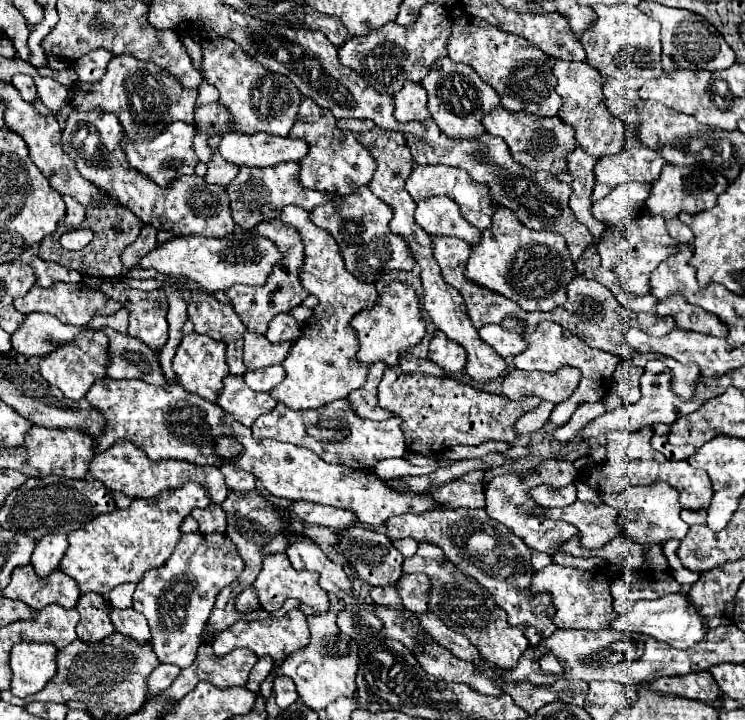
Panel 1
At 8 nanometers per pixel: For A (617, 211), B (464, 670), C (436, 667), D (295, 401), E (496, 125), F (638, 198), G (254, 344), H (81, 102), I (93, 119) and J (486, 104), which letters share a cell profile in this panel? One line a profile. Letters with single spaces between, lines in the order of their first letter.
A F
B C
D
E
G
H
I
J

